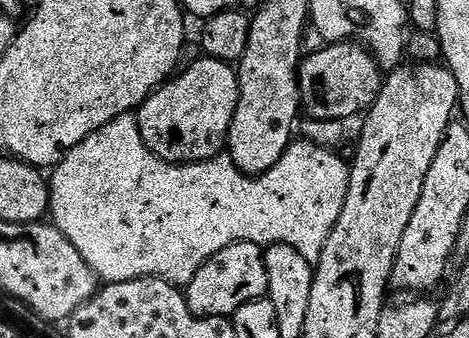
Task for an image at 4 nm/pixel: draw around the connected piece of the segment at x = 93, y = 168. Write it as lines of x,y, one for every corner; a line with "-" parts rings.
136,114
120,115
115,117
115,121
103,125
103,129
91,133
79,145
66,151
61,162
52,168
51,178
48,180
48,214
51,216
52,226
61,230
63,237
67,237
67,241
71,241
71,245
75,247
79,257
83,257
83,261
92,269
93,274
97,276
98,280
105,283
122,283
132,279
162,279
164,283
170,283
172,287
184,289
188,287
189,282
195,277
195,273
199,273
199,269
208,259
215,257
215,253
227,249
227,245
236,243
258,243
262,249
274,247
278,243
290,247
295,253
299,253
299,257
316,265
321,261
323,245
327,245
327,237
331,237
331,233
335,229
335,221
339,221
339,213
343,213
343,205
347,201
347,189
349,188
350,164
346,160
344,163
335,152
328,151
325,147
316,147
313,143
297,142
290,142
283,157
279,157
279,161
275,161
275,165
271,165
271,169
267,169
259,176
252,177
242,174
232,159
228,157
206,159
204,163
167,163
155,153
151,153
151,149
147,149
141,131
137,128

